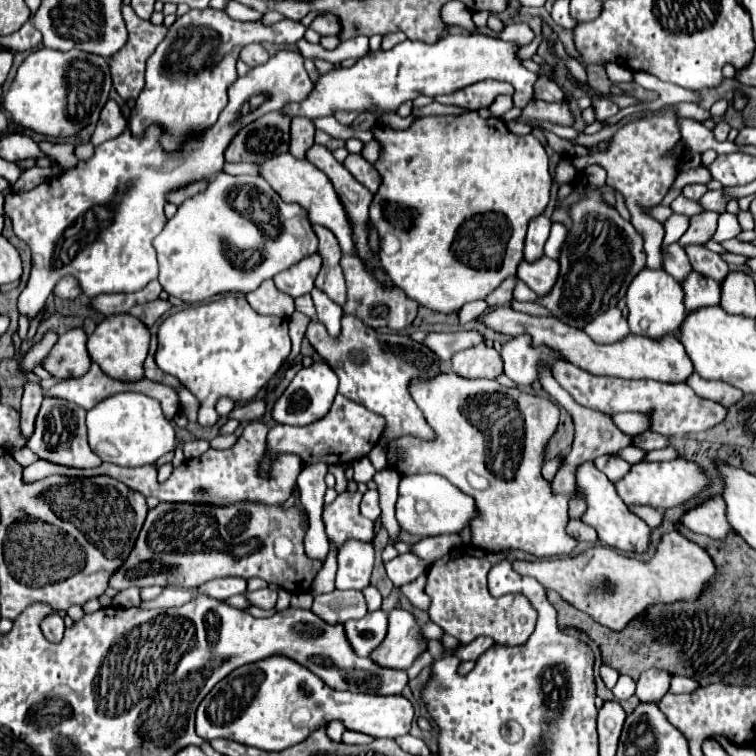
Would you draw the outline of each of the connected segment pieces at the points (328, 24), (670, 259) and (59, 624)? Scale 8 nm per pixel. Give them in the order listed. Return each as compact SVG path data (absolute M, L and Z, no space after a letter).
M325 13L325 15L317 15L311 25L309 25L313 31L317 31L319 35L337 35L341 25L339 25L339 19L331 13Z
M673 243L663 249L663 269L677 281L685 281L687 273L691 273L691 263L685 249L679 243Z
M57 613L45 617L45 619L41 621L41 631L43 631L43 635L45 635L51 643L59 643L59 641L63 639L63 631L65 631L63 619L61 619Z

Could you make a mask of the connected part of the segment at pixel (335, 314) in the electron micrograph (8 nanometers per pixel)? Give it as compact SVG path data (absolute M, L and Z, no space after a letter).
M313 289L311 291L311 297L313 297L313 303L315 303L315 309L317 309L317 319L327 327L327 333L331 337L337 337L341 333L341 317L343 317L343 309L333 303L323 291L319 289Z

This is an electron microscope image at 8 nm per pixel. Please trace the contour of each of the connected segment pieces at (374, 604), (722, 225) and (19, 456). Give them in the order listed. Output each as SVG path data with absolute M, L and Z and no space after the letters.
M367 585L367 587L363 589L363 595L365 595L365 599L367 599L369 611L375 611L375 609L381 607L381 593L379 593L373 585Z
M721 213L719 215L719 223L717 223L717 229L713 233L713 241L721 243L725 239L733 239L737 237L737 233L741 231L739 223L737 223L737 217L733 213Z
M15 449L15 451L11 451L11 455L23 465L23 467L27 467L27 465L31 465L31 463L35 463L39 457L31 451L31 449Z

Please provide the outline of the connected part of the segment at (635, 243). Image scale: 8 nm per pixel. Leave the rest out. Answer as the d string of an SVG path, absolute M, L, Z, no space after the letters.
M593 165L591 168L586 168L585 172L590 189L585 194L583 201L575 203L569 209L569 213L573 217L573 227L571 227L569 237L567 237L567 241L563 243L563 249L561 249L559 279L557 279L553 291L539 299L539 303L543 307L553 311L553 317L557 317L559 321L571 321L571 325L575 325L575 327L583 327L585 323L595 319L599 311L605 311L609 307L609 303L617 305L617 301L625 297L625 291L627 291L629 283L633 281L633 277L639 271L645 269L643 237L633 229L633 225L629 221L625 221L617 213L617 209L613 209L607 203L603 203L600 189L606 183L607 173L605 169L599 165Z

